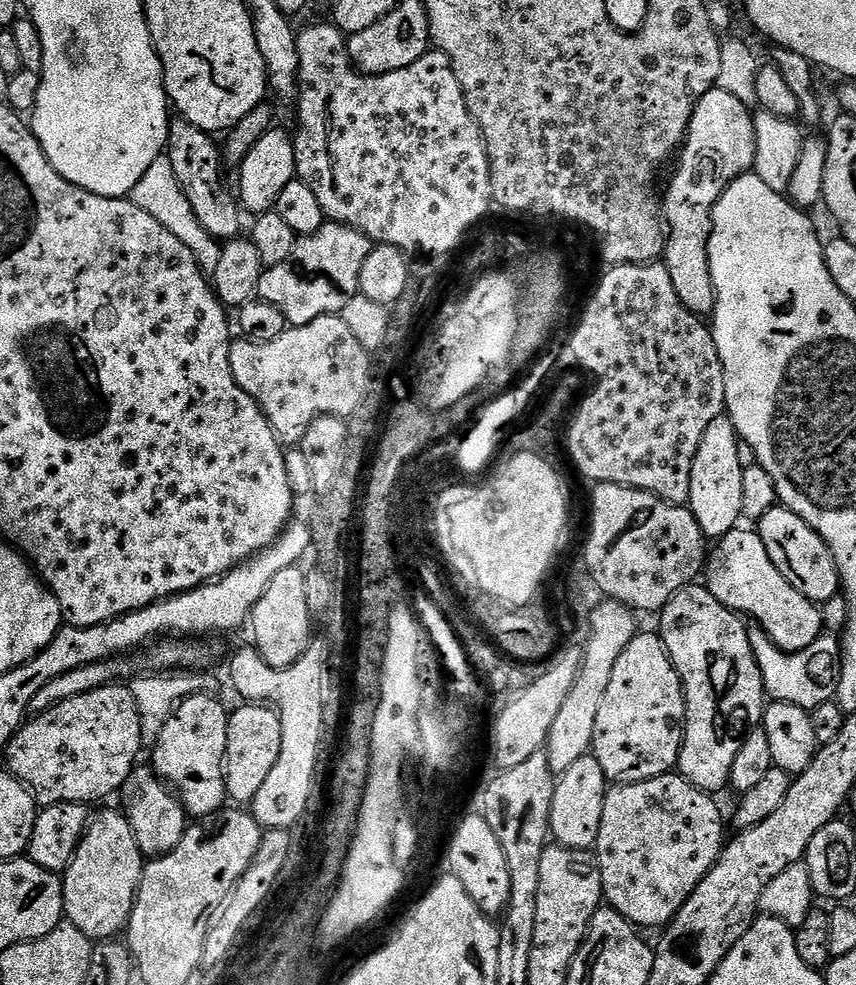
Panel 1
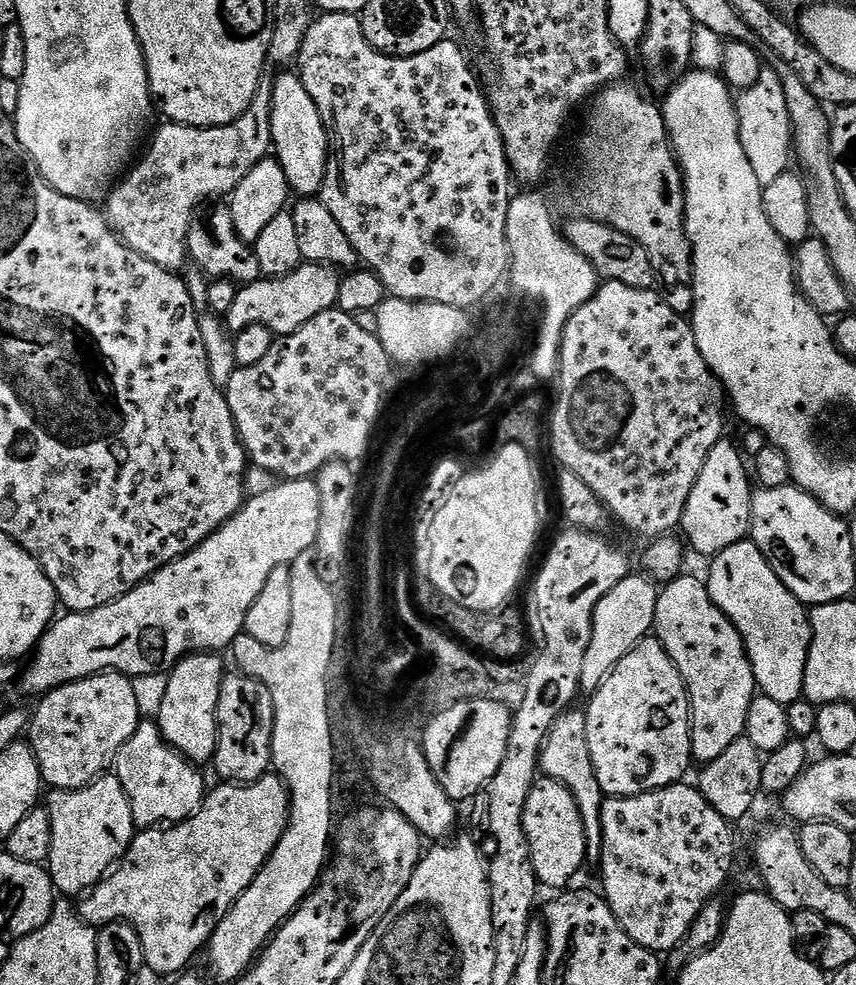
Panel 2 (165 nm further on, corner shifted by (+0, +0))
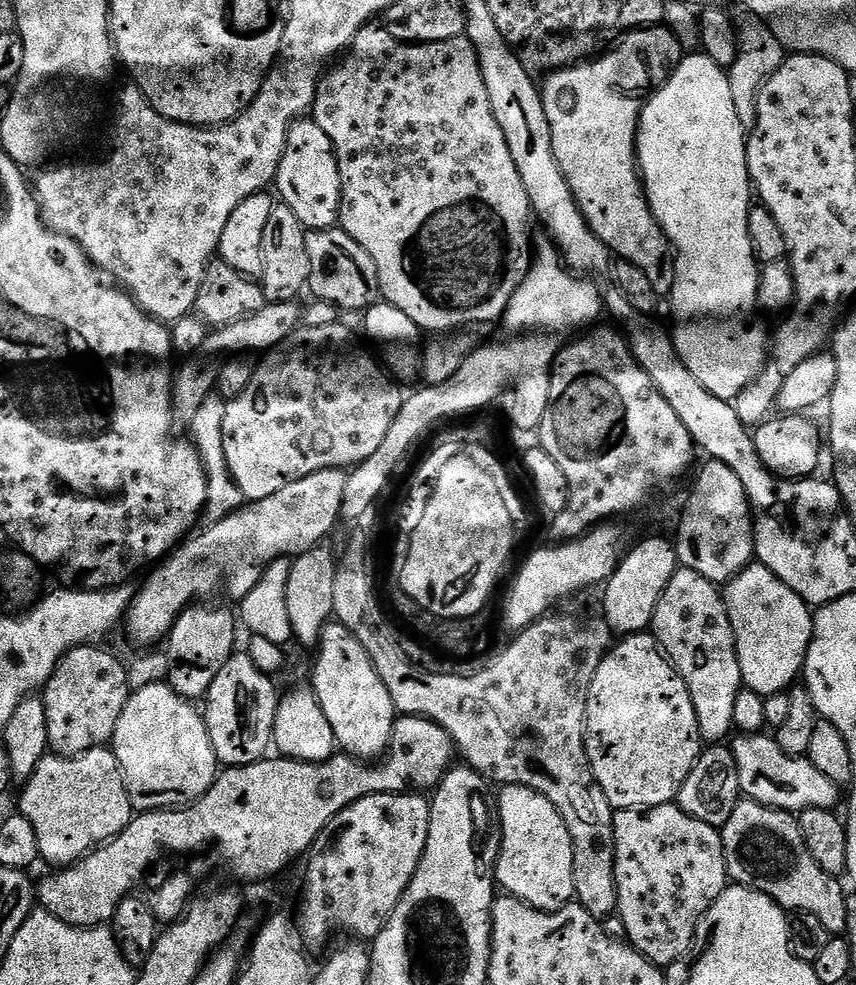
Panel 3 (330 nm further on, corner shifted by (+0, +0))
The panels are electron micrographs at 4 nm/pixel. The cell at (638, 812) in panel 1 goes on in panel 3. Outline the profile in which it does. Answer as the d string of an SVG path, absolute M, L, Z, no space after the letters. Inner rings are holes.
M676 802L653 808L622 808L613 811L612 821L616 912L624 923L623 935L627 943L650 962L661 966L670 965L692 951L697 924L708 913L708 907L729 887L720 829L686 814Z

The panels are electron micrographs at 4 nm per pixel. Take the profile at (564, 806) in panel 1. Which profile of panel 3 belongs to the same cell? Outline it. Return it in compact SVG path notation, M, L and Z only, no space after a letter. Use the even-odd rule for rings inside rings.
M505 784L500 792L500 853L494 859L494 879L507 895L524 904L537 908L539 912L556 912L573 903L574 890L574 846L562 814L542 794L521 784Z

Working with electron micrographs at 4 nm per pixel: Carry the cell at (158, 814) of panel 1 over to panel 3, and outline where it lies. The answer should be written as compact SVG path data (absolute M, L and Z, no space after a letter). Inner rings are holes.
M167 682L142 686L129 695L122 718L114 726L110 747L137 813L195 804L208 793L218 775L218 761L201 709L179 696Z

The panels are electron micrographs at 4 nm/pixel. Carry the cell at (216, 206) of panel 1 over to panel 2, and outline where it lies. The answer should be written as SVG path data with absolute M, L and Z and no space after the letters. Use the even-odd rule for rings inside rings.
M208 202L195 213L188 231L188 256L195 267L212 280L232 280L238 286L261 279L255 251L234 230L231 207L224 202Z

